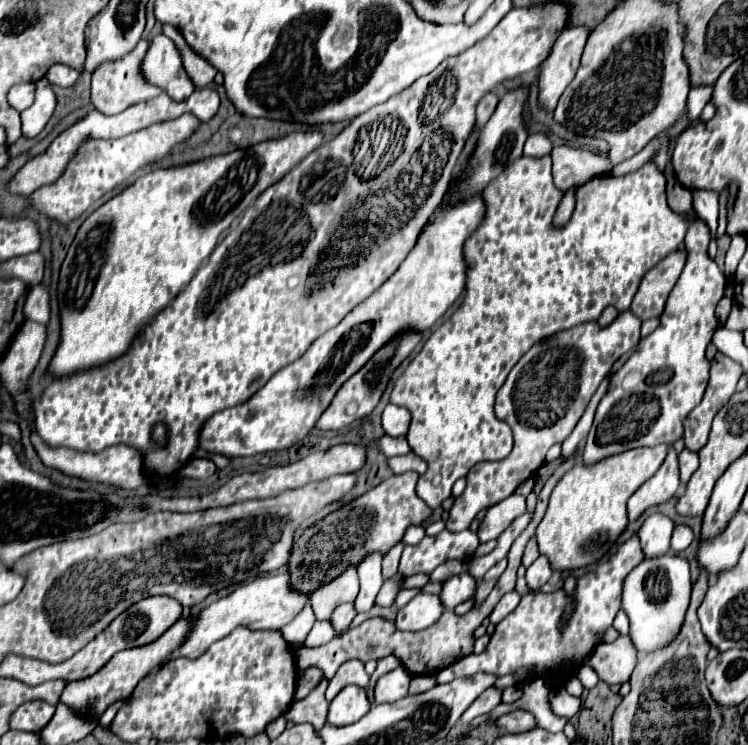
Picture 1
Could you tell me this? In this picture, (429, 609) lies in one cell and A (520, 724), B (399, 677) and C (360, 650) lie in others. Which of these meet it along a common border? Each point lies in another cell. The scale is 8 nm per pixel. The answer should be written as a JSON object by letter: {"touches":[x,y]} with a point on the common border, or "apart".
{"A":"apart","B":"apart","C":{"touches":[417,630]}}

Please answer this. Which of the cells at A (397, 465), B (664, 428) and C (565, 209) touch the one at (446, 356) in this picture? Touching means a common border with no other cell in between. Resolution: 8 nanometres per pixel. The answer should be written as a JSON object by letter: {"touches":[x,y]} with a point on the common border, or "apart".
{"A":{"touches":[423,460]},"B":{"touches":[676,213]},"C":{"touches":[559,205]}}

